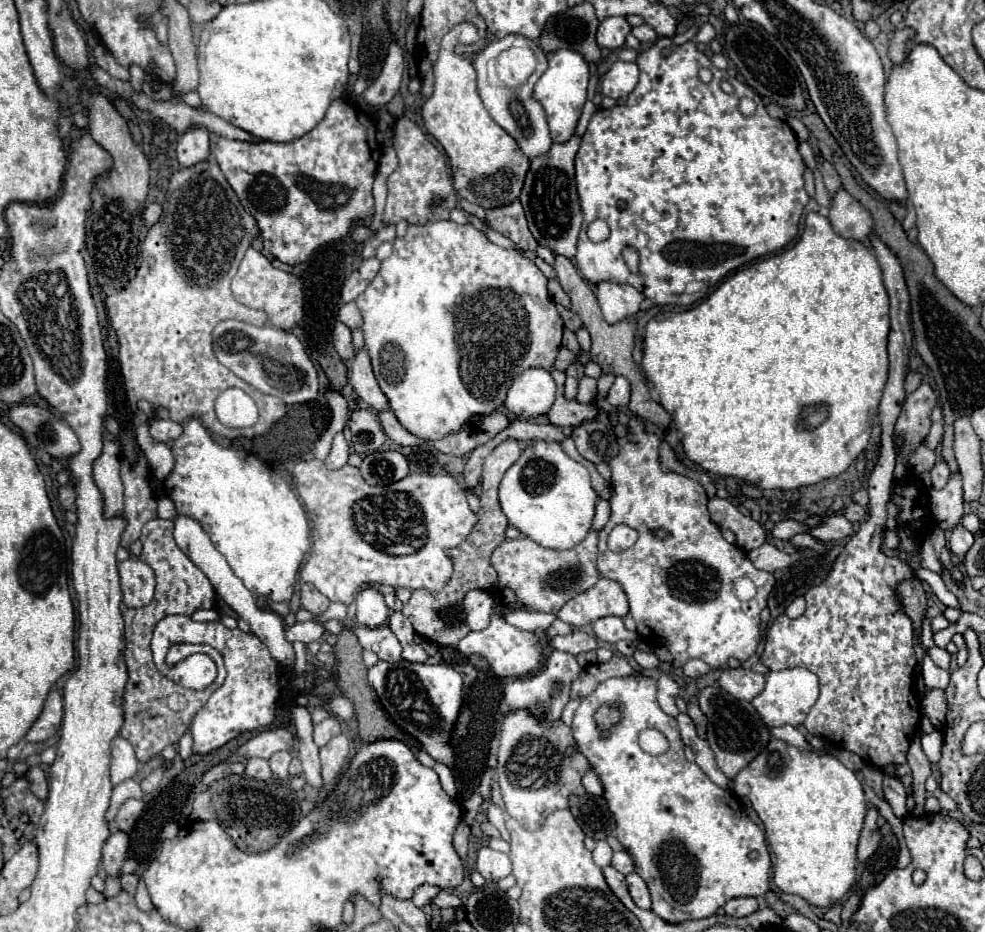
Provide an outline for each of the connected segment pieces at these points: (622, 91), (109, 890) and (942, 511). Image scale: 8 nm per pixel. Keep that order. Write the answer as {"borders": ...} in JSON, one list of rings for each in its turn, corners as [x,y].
{"borders":[[[[618,60],[606,72],[601,81],[601,93],[614,100],[626,98],[638,84],[638,66],[634,62]]],[[[108,876],[108,878],[106,878],[106,888],[104,888],[102,894],[104,894],[106,898],[112,898],[112,896],[116,896],[120,890],[122,890],[120,878],[118,878],[118,876]]],[[[952,472],[950,480],[944,488],[940,490],[930,490],[928,492],[928,502],[930,510],[936,518],[938,528],[950,530],[960,524],[960,518],[964,516],[964,490],[962,490],[962,476],[960,472]]]]}

